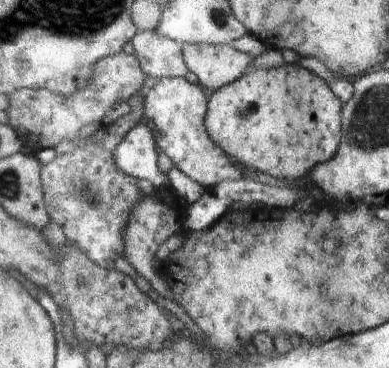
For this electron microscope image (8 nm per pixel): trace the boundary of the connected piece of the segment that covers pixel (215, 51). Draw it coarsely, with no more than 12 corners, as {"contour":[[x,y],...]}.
{"contour":[[184,44],[187,69],[212,91],[252,59],[230,44]]}

